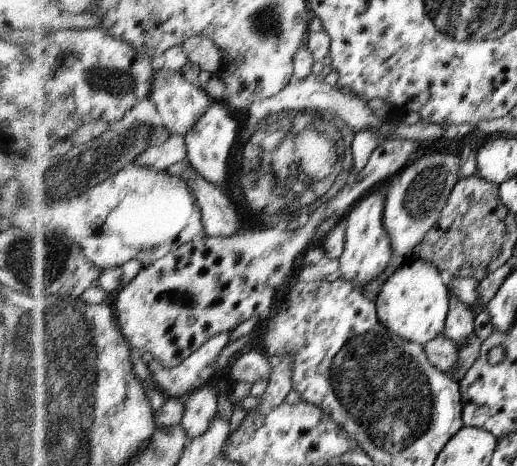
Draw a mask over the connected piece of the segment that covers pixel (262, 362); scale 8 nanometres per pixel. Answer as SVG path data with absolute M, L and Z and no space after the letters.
M252 346L236 357L227 375L239 383L246 382L255 386L255 383L263 379L270 381L273 371L275 369L273 369L270 357L263 355L259 349Z

